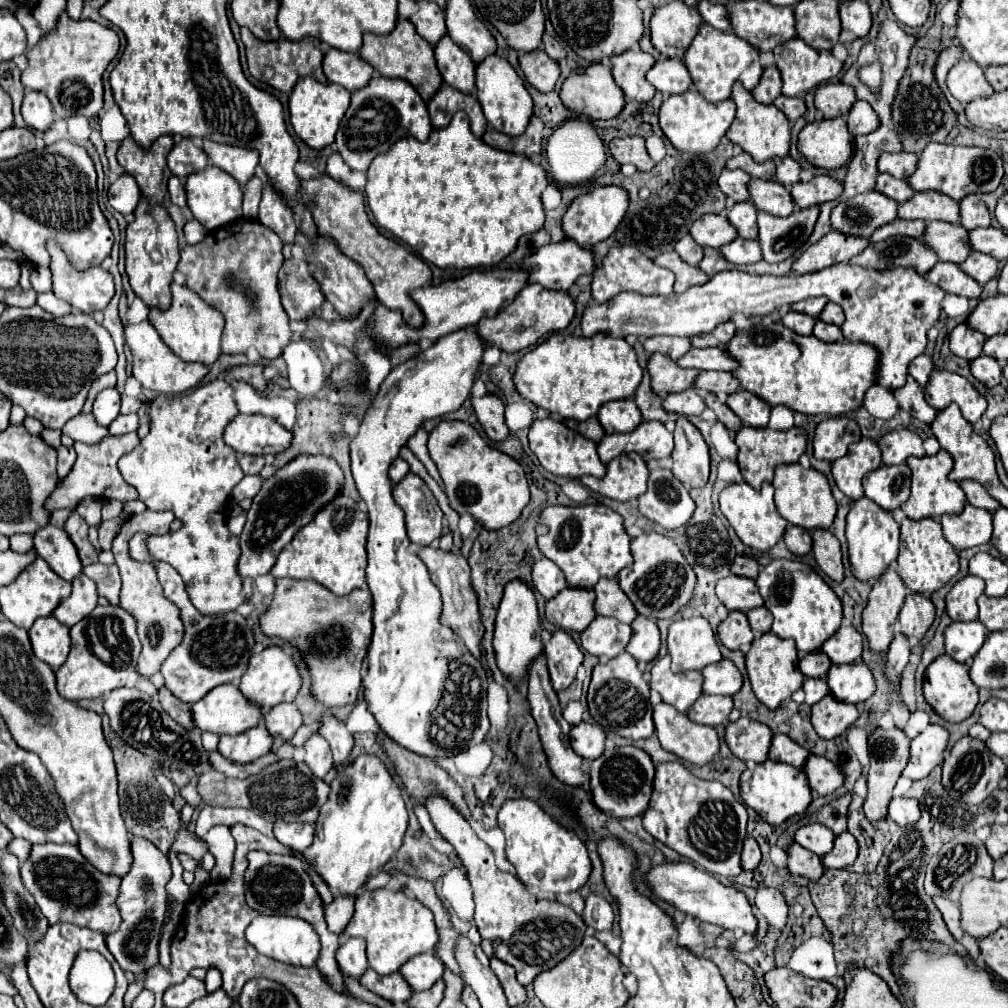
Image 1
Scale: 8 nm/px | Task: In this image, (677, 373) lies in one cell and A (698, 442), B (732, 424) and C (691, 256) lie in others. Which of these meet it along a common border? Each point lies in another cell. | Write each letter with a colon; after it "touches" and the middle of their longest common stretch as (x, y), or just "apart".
A: apart
B: apart
C: apart

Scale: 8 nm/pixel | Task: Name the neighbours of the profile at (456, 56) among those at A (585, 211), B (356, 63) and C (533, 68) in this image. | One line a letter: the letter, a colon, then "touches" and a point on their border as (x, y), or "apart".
A: apart
B: apart
C: apart

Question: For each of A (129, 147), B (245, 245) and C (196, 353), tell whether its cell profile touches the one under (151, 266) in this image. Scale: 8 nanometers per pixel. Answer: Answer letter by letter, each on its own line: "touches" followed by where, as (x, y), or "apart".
A: touches (149, 202)
B: touches (179, 258)
C: touches (171, 300)

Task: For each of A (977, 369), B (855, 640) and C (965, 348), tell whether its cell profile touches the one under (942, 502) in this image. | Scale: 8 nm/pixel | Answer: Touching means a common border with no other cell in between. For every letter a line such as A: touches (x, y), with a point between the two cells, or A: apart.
A: apart
B: apart
C: apart

